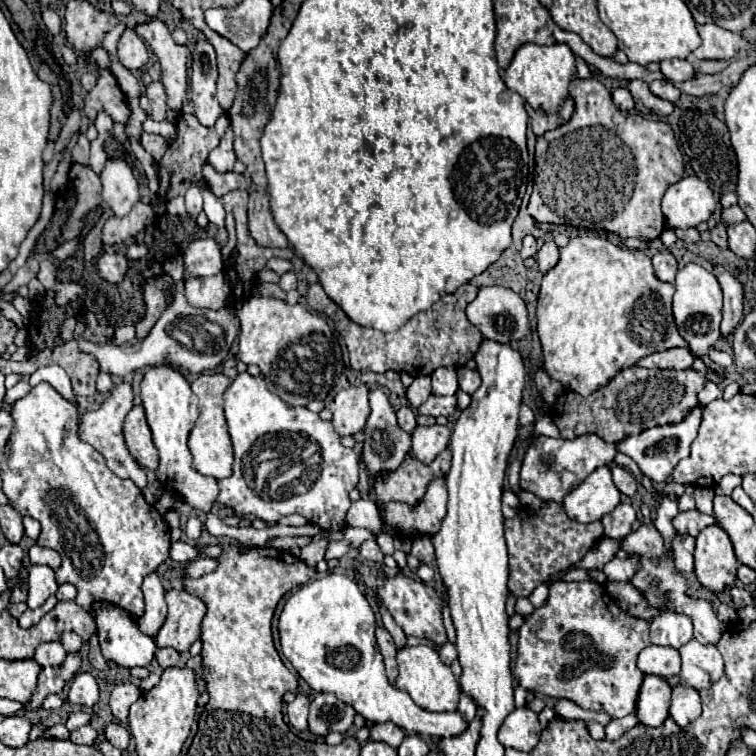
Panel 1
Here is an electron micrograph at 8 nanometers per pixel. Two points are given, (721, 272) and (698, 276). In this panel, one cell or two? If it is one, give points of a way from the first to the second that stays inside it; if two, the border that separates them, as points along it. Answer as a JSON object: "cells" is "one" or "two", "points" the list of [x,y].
{"cells":"two","points":[[712,272],[719,281],[719,286],[721,287],[724,298],[722,322],[720,325],[722,337]]}

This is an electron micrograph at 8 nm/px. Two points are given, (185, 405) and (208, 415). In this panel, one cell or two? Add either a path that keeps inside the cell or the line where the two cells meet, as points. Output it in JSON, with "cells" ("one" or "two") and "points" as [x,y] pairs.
{"cells":"two","points":[[190,384],[191,390],[198,398],[199,418],[197,418],[197,422],[195,422],[189,437]]}

